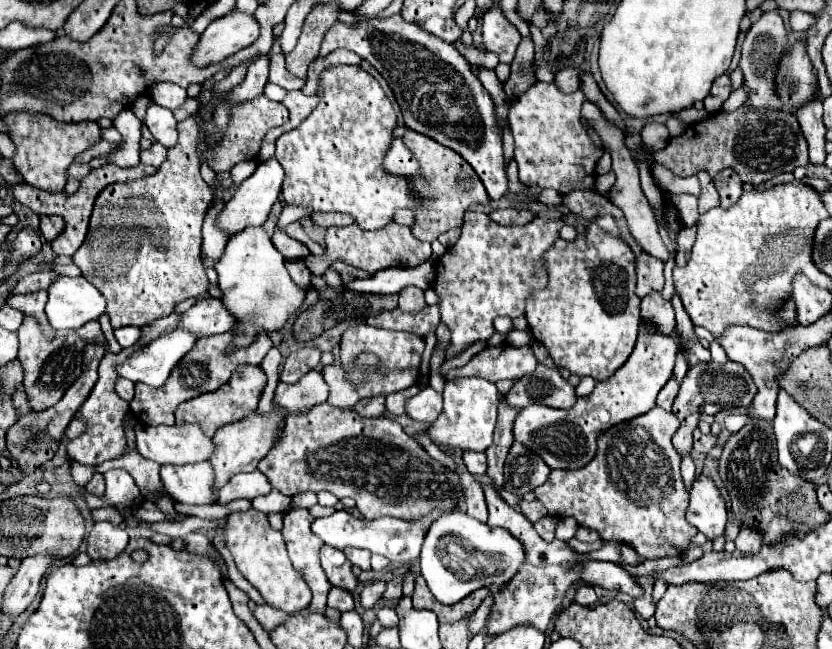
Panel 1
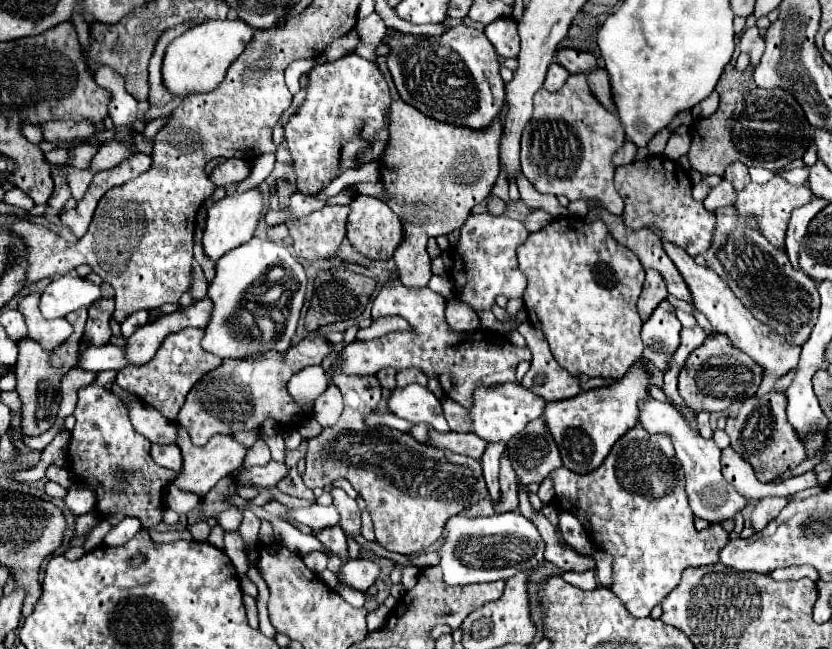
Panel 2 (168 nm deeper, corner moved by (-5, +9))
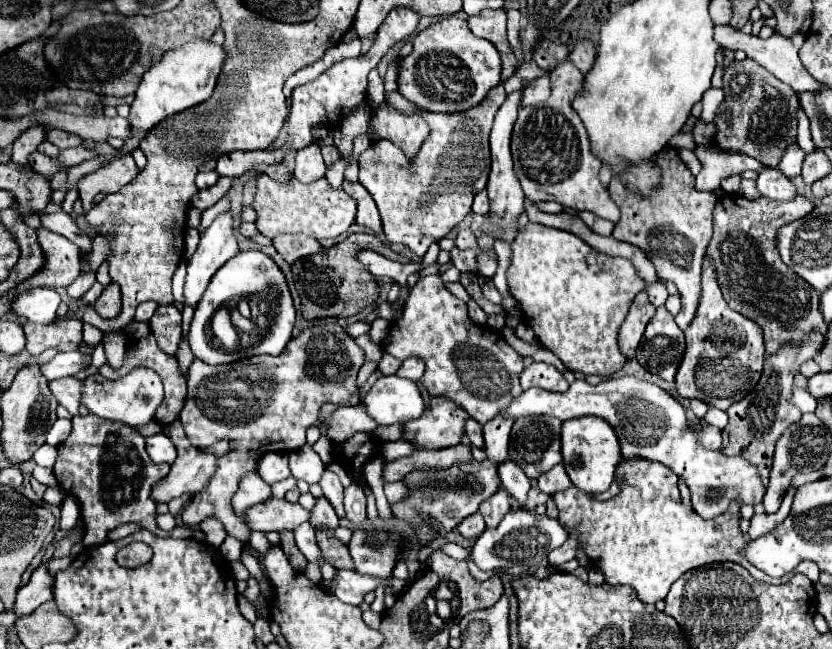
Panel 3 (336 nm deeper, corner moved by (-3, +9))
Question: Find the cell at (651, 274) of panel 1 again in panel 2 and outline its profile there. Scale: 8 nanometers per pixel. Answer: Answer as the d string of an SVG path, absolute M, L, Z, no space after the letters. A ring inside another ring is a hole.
M647 269L647 277L643 283L643 291L637 303L637 313L643 319L643 323L649 319L649 315L657 309L657 305L667 297L665 281L661 281L661 275L653 269Z

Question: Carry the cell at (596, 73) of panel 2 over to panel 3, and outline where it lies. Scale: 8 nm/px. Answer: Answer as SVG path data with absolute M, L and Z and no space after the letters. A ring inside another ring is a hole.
M579 41L575 45L571 45L571 53L569 53L569 61L573 65L577 65L577 69L585 75L591 71L593 63L595 63L595 55L597 55L597 49L591 41Z

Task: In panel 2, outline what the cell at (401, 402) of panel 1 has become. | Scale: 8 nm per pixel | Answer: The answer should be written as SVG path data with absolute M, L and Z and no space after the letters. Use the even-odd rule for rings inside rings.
M405 369L397 373L397 385L411 385L411 383L427 385L427 375L421 369Z

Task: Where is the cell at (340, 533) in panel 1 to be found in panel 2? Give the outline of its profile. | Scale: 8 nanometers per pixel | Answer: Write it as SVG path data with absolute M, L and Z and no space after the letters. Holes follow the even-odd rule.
M311 505L305 509L293 509L289 511L289 517L299 523L299 525L309 525L313 529L323 529L323 527L333 527L339 525L339 513L337 509L323 507L323 505Z

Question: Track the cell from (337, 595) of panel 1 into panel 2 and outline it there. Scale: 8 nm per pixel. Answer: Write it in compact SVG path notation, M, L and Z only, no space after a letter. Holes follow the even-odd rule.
M349 559L341 567L341 583L367 591L379 577L379 565L371 559Z

